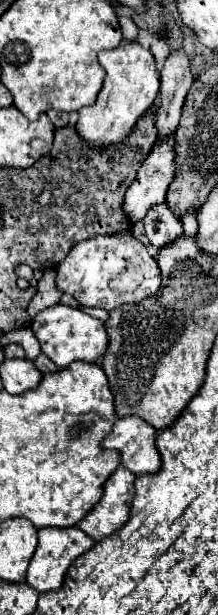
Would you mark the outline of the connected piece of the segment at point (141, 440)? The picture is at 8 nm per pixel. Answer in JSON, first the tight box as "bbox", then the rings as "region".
{"bbox":[102,416,162,476],"region":[[[140,416],[118,418],[112,432],[102,440],[102,448],[116,448],[122,452],[122,466],[136,476],[154,474],[162,466],[156,450],[156,430]]]}

